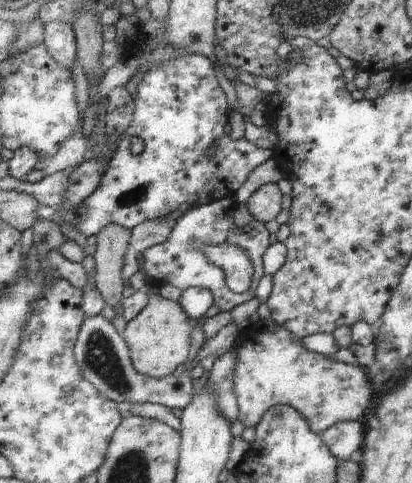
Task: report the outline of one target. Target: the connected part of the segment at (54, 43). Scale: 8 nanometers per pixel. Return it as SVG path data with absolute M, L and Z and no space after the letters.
M58 20L45 25L45 44L48 52L60 62L62 68L72 70L77 60L77 38L74 27Z

